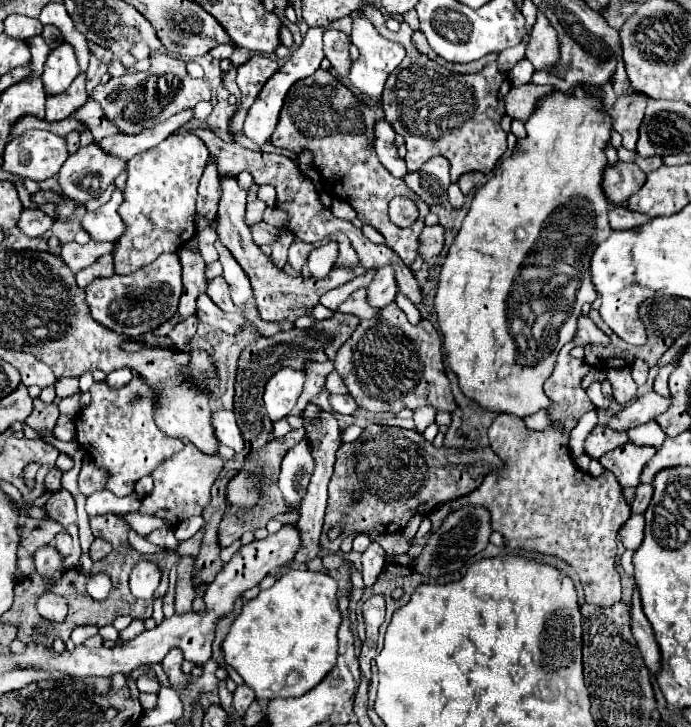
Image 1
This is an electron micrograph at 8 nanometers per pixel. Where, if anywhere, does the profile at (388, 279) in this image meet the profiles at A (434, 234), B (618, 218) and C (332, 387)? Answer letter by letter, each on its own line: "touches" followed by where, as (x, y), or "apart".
A: apart
B: apart
C: apart

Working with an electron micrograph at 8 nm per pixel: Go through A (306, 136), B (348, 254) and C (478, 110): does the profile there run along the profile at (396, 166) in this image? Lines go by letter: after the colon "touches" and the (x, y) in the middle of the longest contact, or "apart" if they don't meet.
A: touches (377, 155)
B: apart
C: touches (390, 125)

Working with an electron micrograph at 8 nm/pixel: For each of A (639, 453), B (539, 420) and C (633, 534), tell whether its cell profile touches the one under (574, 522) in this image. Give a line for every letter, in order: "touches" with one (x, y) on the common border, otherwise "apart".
A: touches (615, 477)
B: touches (544, 428)
C: touches (623, 523)

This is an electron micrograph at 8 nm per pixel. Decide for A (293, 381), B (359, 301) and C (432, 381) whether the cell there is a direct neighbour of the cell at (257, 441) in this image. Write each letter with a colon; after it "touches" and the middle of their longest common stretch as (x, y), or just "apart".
A: touches (265, 385)
B: touches (351, 314)
C: touches (346, 341)

